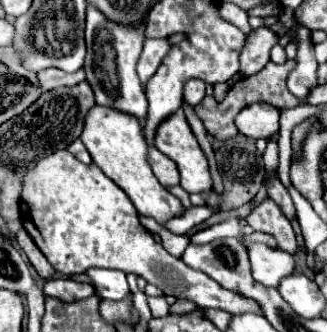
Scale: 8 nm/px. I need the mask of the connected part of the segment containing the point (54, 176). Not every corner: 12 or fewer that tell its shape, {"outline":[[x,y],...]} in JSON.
{"outline":[[68,149],[24,177],[24,229],[62,275],[144,277],[204,309],[264,315],[172,257],[128,195]]}

